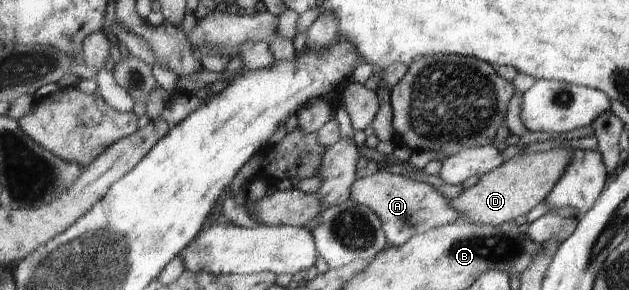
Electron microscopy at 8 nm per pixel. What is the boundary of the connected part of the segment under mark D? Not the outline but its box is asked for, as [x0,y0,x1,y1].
[449,147,571,226]

